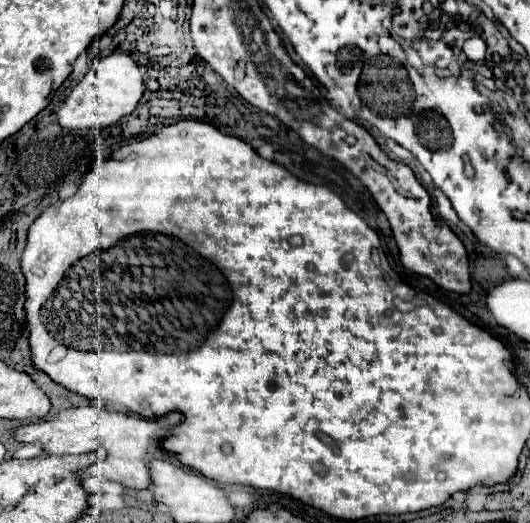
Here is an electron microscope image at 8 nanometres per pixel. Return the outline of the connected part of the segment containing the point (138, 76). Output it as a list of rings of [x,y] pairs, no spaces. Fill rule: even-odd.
[[[114,53],[100,59],[84,79],[70,91],[60,111],[56,113],[58,123],[64,129],[90,129],[90,127],[108,127],[118,119],[130,115],[144,93],[144,79],[138,65],[126,53]]]

